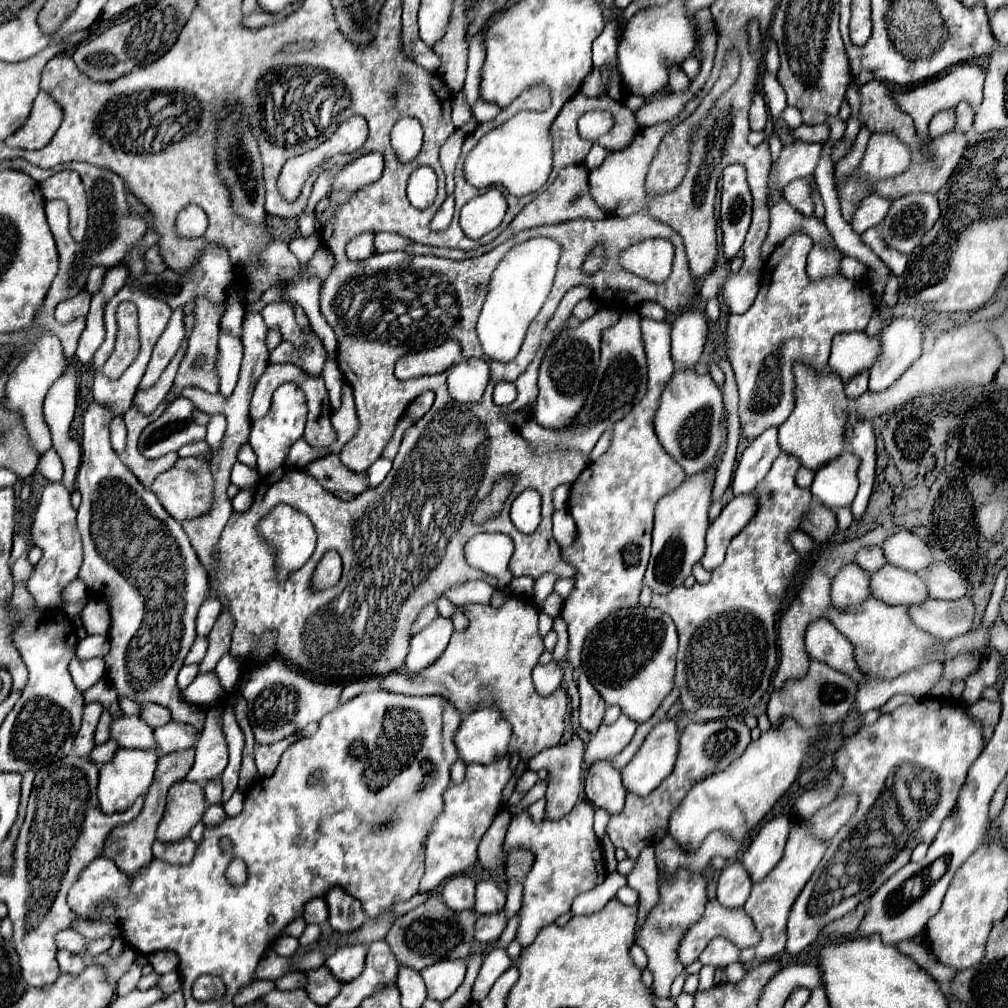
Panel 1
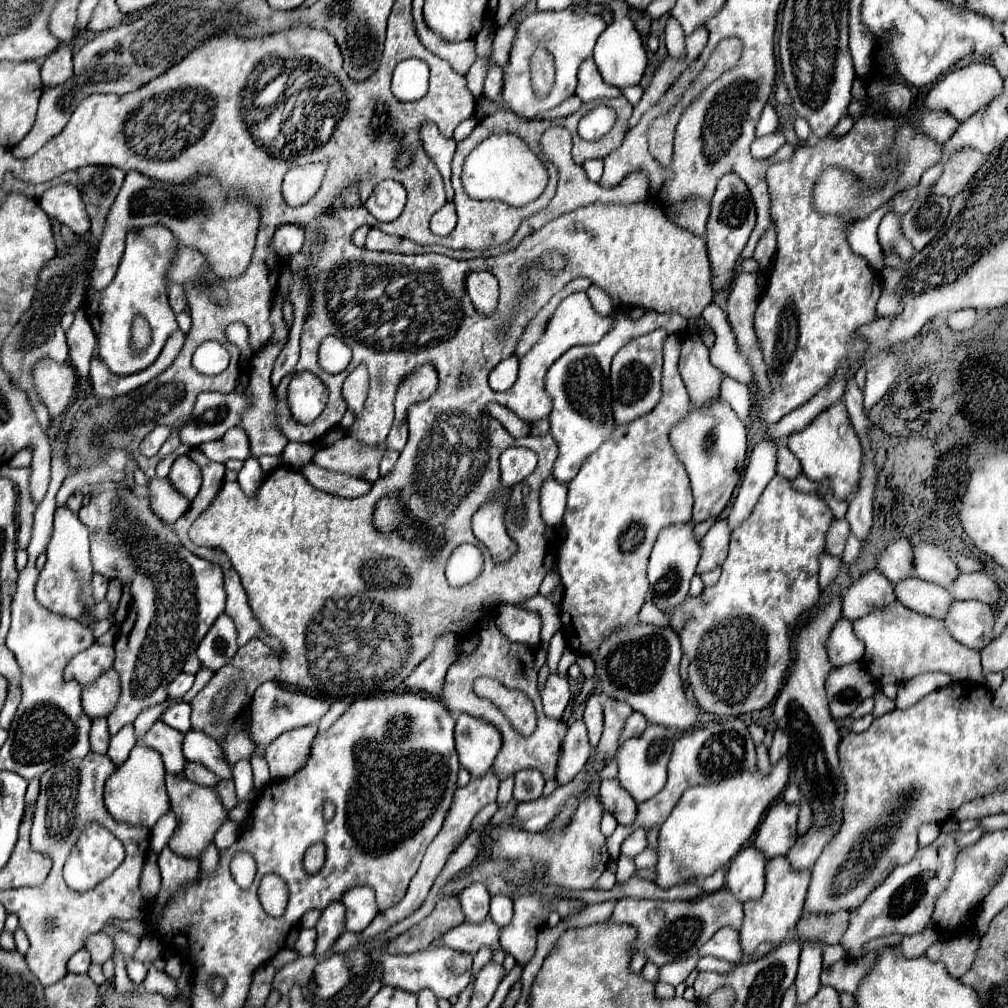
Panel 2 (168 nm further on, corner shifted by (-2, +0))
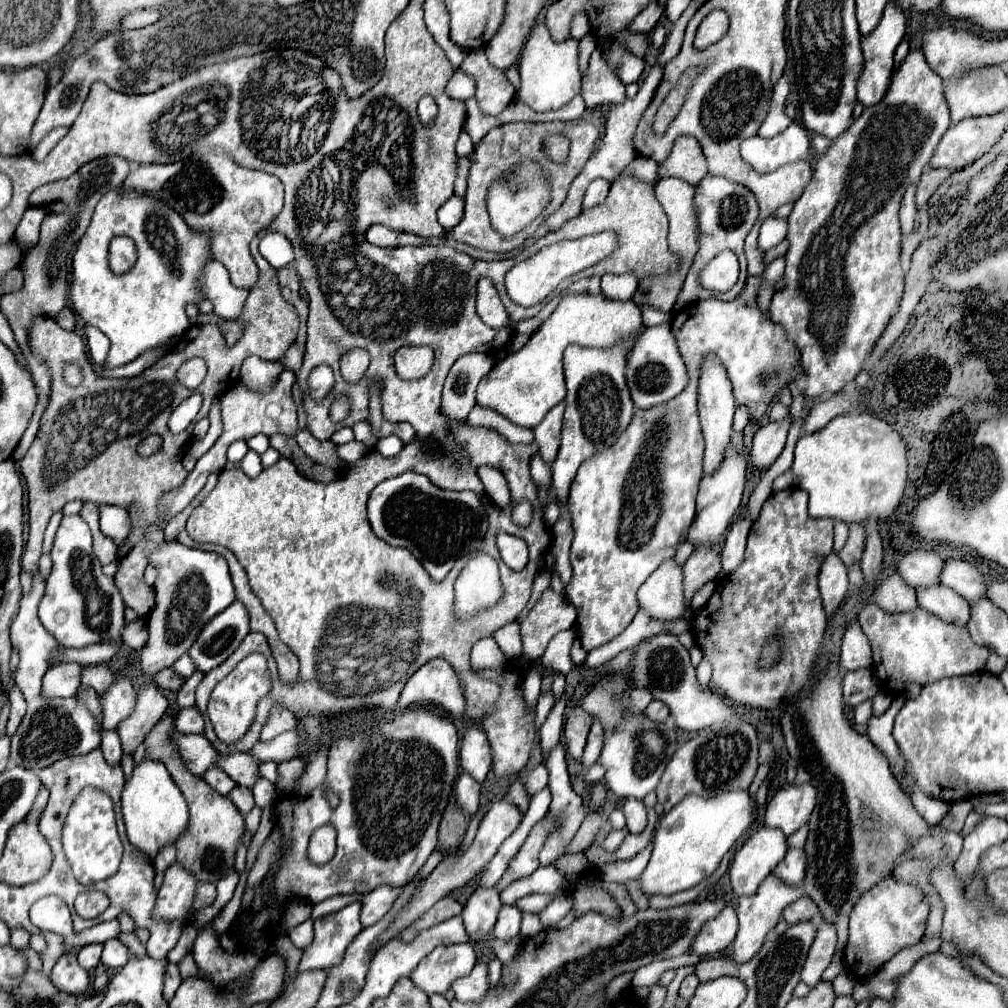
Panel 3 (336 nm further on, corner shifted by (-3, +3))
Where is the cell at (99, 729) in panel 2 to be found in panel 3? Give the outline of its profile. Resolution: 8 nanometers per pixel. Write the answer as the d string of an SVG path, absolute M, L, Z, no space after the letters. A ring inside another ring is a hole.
M104 730L100 750L104 752L104 758L106 758L108 764L120 764L122 744L120 744L120 738L118 738L116 730Z

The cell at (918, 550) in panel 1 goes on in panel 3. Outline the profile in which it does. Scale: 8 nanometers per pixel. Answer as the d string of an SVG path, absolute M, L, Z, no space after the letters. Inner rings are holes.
M944 560L944 570L940 572L940 584L952 588L966 600L976 600L984 596L984 578L982 574L964 560Z

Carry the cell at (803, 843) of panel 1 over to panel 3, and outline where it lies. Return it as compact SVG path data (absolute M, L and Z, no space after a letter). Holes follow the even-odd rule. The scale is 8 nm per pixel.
M770 874L758 888L756 894L752 896L740 896L738 898L738 920L740 920L740 930L736 934L734 946L732 946L732 960L736 964L744 964L748 962L754 954L758 954L758 950L764 944L766 934L780 922L782 912L786 906L790 906L792 902L796 902L796 898L800 898L804 894L802 886L784 886L774 874Z

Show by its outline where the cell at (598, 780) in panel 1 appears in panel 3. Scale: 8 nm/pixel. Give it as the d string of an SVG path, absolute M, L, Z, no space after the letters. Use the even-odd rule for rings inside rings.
M624 798L622 812L626 816L626 828L632 834L640 834L646 826L646 808L640 800L636 798Z

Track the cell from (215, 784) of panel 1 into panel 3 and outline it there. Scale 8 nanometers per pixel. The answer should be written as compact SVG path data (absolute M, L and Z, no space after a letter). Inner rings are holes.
M236 786L228 796L230 796L230 800L234 802L234 806L236 806L242 814L248 814L248 812L254 808L254 798L252 798L252 790L250 790L250 788Z

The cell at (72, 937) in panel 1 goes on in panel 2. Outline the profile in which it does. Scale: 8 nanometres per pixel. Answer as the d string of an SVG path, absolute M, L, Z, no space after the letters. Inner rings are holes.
M103 931L91 935L91 937L87 939L87 945L85 945L85 947L87 947L87 951L91 953L91 961L93 961L93 963L99 963L99 965L103 965L107 959L111 959L111 955L113 955L113 951L115 951L113 939L111 939L109 935L105 935Z

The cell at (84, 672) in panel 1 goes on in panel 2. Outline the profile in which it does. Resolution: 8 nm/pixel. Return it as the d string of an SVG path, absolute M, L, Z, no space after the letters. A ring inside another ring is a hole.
M111 669L111 673L105 673L95 685L83 687L83 709L91 719L107 717L115 703L119 701L121 693L121 679L119 673Z

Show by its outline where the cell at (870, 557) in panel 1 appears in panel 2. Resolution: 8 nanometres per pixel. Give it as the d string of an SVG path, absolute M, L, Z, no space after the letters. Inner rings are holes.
M899 539L893 545L889 545L879 561L877 567L881 573L891 581L899 583L903 579L909 579L915 575L915 561L913 561L913 545L907 539Z

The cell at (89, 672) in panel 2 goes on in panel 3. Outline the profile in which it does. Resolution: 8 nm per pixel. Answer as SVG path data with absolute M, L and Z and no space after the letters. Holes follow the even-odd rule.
M76 662L52 666L42 682L42 694L48 698L70 698L80 688L80 670L84 666Z

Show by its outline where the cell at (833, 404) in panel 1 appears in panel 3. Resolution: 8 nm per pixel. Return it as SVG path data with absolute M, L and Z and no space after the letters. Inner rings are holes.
M870 414L838 416L816 434L800 436L794 450L794 484L808 492L812 518L838 518L842 522L864 522L868 518L888 518L900 504L906 486L906 446L890 424Z

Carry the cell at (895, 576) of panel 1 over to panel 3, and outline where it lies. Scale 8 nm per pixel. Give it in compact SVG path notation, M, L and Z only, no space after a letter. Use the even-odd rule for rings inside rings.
M942 584L928 588L914 588L914 590L920 608L928 610L930 614L936 614L944 622L952 622L952 624L958 622L958 626L966 626L970 606L960 594L956 594L954 590Z

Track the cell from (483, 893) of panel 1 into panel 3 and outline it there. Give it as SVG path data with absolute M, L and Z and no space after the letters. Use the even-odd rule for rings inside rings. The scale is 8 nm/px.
M504 904L500 914L498 914L498 922L494 926L494 936L500 940L508 940L512 936L518 936L520 932L520 920L522 920L522 912L516 906L508 906Z

